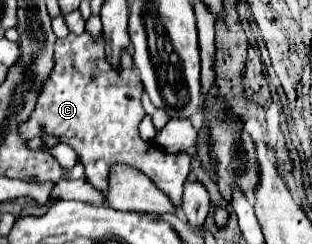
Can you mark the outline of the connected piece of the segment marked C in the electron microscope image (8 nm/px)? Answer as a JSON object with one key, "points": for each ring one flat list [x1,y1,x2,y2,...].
{"points":[[89,32,69,34,55,42,55,66,45,78,39,92,33,116,19,128,19,136,31,140,35,136,53,136,71,146,77,160,85,168,85,180,97,190,107,188,109,164,127,164,145,172,151,182,169,194,175,206,181,204,183,182,191,170,191,154,159,154,159,150,139,136,139,122,145,116,141,106,141,80,129,80,133,72,131,52,121,56,121,72,105,60,103,36,95,38]]}

